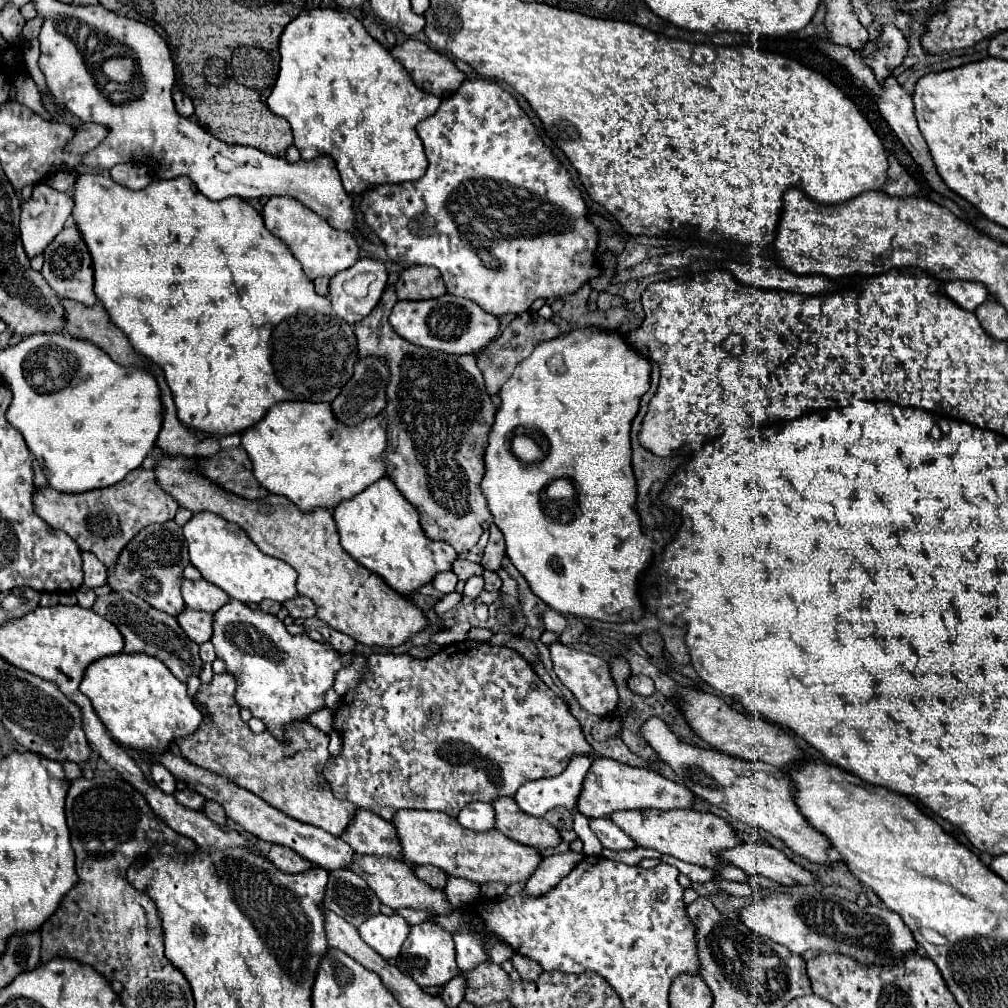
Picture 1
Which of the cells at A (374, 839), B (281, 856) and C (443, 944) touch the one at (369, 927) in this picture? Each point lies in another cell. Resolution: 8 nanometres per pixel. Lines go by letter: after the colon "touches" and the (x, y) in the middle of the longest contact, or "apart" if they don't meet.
A: apart
B: apart
C: touches (403, 942)

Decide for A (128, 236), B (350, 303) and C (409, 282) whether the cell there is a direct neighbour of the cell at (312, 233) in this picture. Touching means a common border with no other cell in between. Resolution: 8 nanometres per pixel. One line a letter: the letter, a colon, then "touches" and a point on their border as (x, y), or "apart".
A: touches (286, 247)
B: touches (345, 269)
C: apart

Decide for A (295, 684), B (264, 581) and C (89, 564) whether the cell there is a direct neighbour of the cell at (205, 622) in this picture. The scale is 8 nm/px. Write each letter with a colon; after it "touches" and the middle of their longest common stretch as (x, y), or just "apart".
A: touches (212, 627)
B: apart
C: apart

